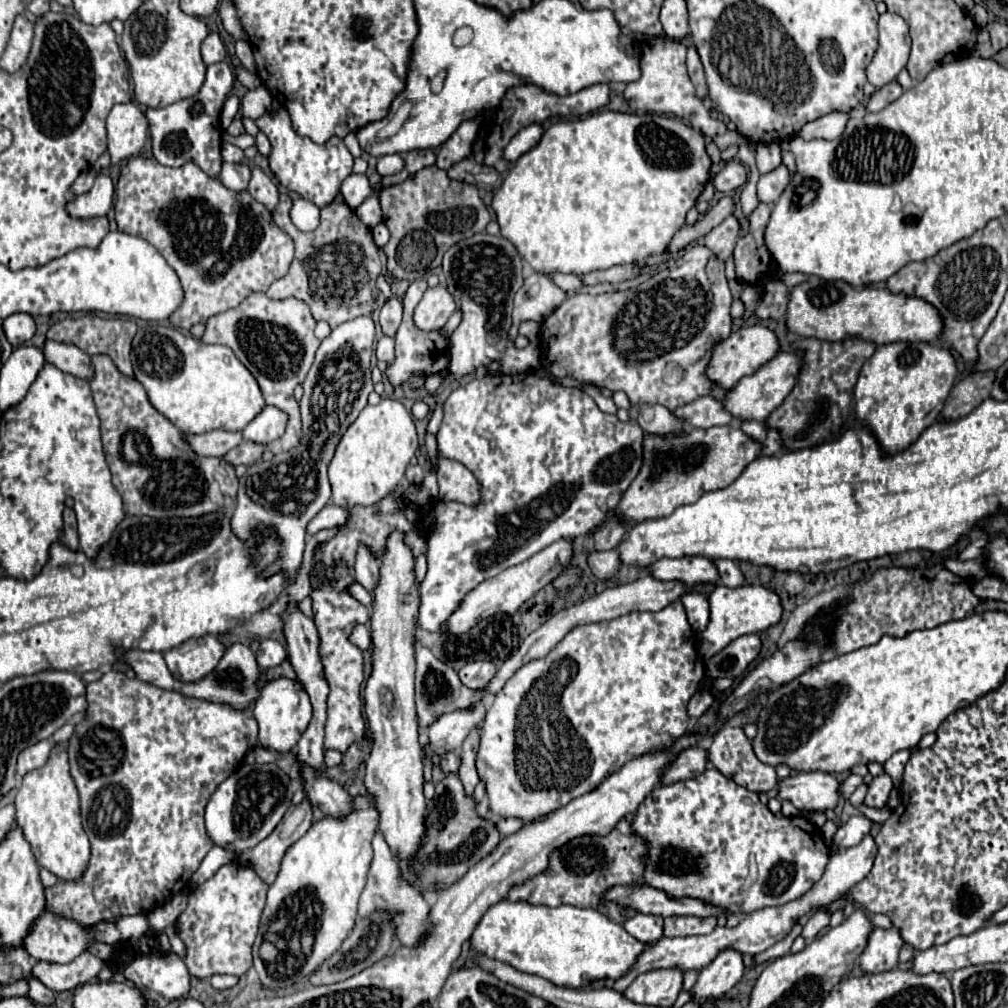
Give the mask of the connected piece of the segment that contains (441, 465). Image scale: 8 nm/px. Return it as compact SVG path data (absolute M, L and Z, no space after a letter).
M437 455L439 499L475 505L479 501L479 483L473 473L459 461Z

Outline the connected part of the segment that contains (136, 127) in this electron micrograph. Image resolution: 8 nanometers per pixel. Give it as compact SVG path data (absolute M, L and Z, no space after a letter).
M133 101L115 105L107 115L105 129L111 163L137 155L149 137L147 117Z

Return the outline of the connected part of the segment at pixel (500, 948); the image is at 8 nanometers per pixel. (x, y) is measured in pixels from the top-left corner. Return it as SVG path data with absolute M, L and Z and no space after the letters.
M501 899L487 909L469 937L469 945L489 959L571 989L587 987L591 979L619 979L619 975L631 969L639 951L647 947L631 937L623 925L613 923L597 909L581 909L575 905L545 907L509 899Z

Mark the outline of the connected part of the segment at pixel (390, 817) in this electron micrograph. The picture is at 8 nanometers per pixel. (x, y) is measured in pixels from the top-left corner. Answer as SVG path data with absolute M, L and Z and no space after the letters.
M393 531L387 537L385 551L379 555L379 581L373 589L373 611L369 617L371 625L371 675L365 683L365 715L371 737L371 755L367 759L365 787L375 795L377 809L381 813L379 829L391 849L399 853L401 859L413 859L419 849L419 839L423 837L423 815L425 815L425 797L423 797L423 763L421 763L421 745L417 741L417 715L413 701L413 675L415 675L415 631L417 631L417 613L419 613L419 585L415 579L415 557L405 543L401 531Z

